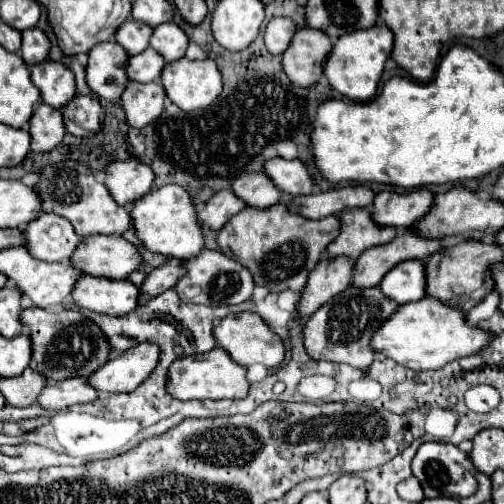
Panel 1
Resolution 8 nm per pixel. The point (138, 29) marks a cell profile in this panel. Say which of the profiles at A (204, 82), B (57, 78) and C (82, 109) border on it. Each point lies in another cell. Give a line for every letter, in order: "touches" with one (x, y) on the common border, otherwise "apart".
A: apart
B: apart
C: apart

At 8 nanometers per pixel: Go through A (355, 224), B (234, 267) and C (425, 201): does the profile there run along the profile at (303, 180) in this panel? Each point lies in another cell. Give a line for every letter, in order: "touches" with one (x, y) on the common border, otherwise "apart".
A: apart
B: apart
C: apart

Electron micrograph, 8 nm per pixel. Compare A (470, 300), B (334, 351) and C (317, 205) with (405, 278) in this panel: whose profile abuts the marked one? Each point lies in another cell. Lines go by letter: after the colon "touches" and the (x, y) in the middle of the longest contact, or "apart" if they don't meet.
A: touches (426, 277)
B: touches (388, 296)
C: apart

